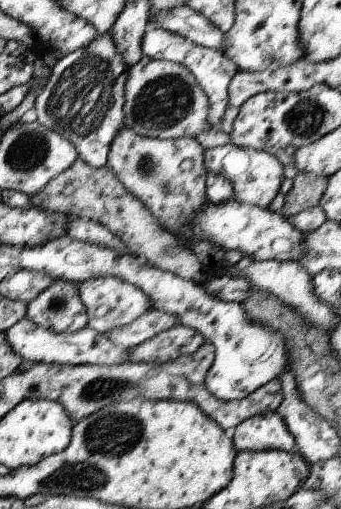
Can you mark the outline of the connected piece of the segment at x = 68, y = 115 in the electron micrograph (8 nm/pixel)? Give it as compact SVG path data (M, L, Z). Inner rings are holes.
M110 31L97 33L84 48L61 57L55 63L47 84L35 99L37 120L69 139L79 157L89 166L106 167L110 144L124 127L123 105L129 71L116 51Z

